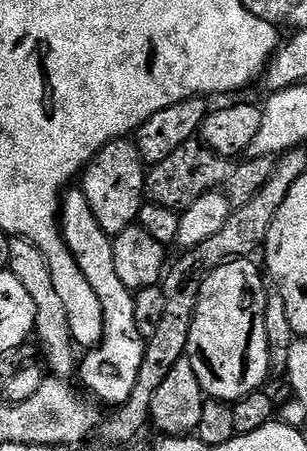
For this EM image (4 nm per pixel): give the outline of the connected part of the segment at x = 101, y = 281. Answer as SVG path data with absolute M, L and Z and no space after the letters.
M70 189L63 194L60 222L64 241L72 257L76 257L80 273L88 277L88 285L92 285L96 297L100 297L100 309L104 313L102 339L83 354L86 355L83 359L81 356L76 367L77 378L82 378L83 385L91 391L89 394L99 404L124 404L128 397L132 397L136 376L140 374L140 361L144 361L146 352L146 340L143 339L140 329L136 329L135 292L129 291L116 274L116 261L112 261L114 240L108 233L104 233L104 229L100 229L100 221L96 221L92 209L88 209L88 197L84 197L80 189Z

